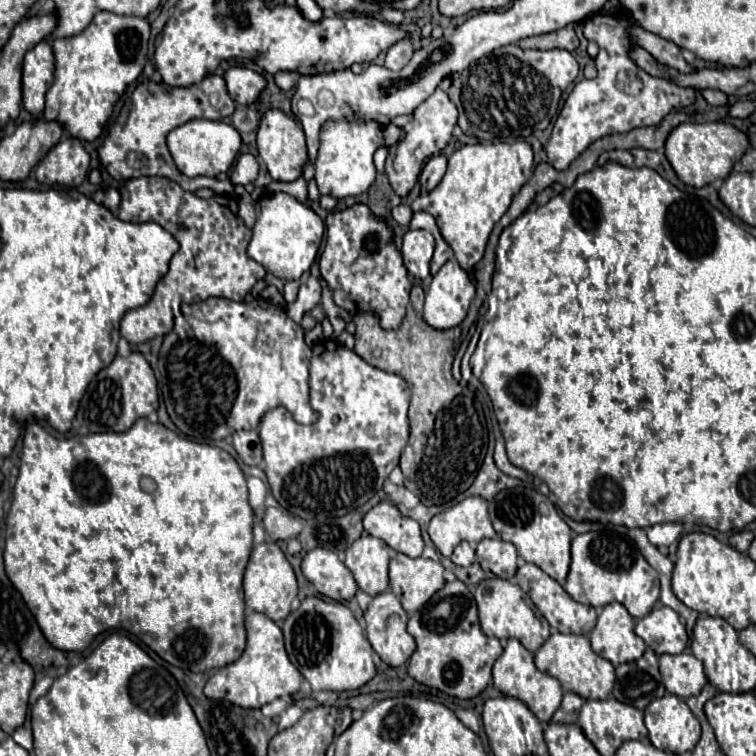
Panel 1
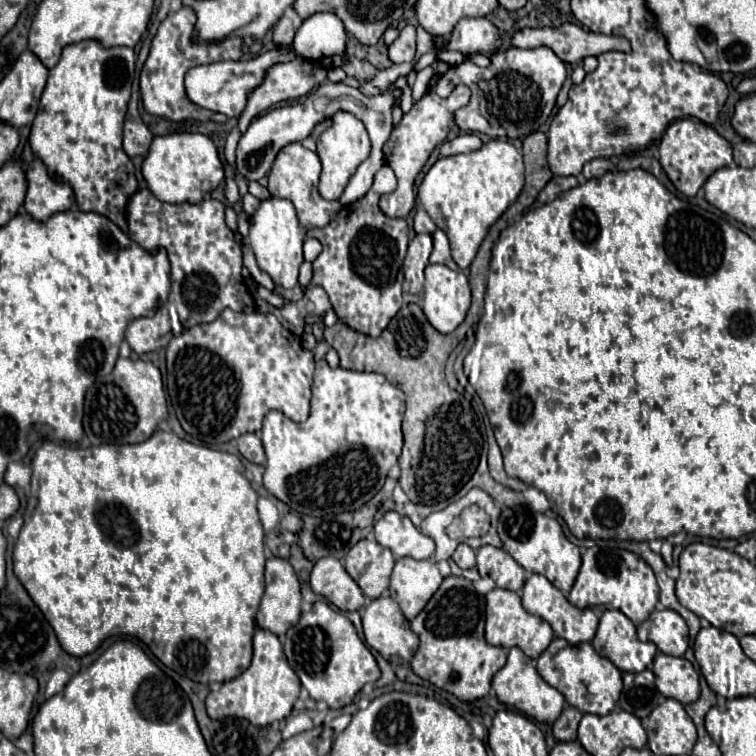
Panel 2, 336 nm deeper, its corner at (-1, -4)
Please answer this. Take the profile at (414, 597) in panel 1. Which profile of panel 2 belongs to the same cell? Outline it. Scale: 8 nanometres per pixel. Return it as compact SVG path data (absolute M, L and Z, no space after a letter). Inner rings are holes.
M400 558L390 580L390 598L398 602L404 618L412 620L438 590L440 582L442 576L434 562Z

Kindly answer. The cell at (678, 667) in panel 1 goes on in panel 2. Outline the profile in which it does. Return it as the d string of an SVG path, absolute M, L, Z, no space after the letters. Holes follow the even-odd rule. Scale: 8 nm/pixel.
M660 652L654 658L652 672L658 692L662 692L666 698L674 698L682 704L698 700L700 696L698 672L686 658L674 658Z

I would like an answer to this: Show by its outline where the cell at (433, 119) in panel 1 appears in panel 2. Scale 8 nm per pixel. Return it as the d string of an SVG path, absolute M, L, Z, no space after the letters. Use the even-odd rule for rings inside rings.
M458 86L448 98L440 98L436 92L428 92L426 96L422 96L420 102L416 102L412 106L412 110L408 114L402 116L400 124L394 126L390 140L384 146L384 156L386 162L392 166L396 178L398 178L398 188L390 194L384 194L380 198L380 210L390 216L390 218L406 218L410 214L410 210L414 208L414 180L418 176L418 172L422 170L422 166L426 164L428 156L432 154L432 150L446 140L450 124L454 120L454 112L462 106L466 106L470 100L470 90L468 86Z

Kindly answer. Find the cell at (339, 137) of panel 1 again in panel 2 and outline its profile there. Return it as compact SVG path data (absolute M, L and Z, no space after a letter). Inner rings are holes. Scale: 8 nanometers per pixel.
M350 112L334 114L334 124L316 138L316 154L320 156L320 162L322 162L318 192L326 200L338 200L342 196L350 176L356 172L358 164L362 160L366 160L370 154L370 140L368 140L368 132L366 132L364 124Z

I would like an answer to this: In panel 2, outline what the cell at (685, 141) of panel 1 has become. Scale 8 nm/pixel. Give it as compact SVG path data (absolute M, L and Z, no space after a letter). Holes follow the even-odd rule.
M682 118L668 126L660 140L660 164L672 184L678 188L678 192L686 196L696 196L696 192L702 188L702 184L708 180L710 174L714 174L718 168L732 164L732 148L730 144L714 132L710 126L702 124L694 118Z

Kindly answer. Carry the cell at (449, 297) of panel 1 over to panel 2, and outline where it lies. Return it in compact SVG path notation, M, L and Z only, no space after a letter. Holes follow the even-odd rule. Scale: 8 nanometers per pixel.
M428 264L424 284L424 314L442 334L456 330L470 308L468 276L444 264Z

